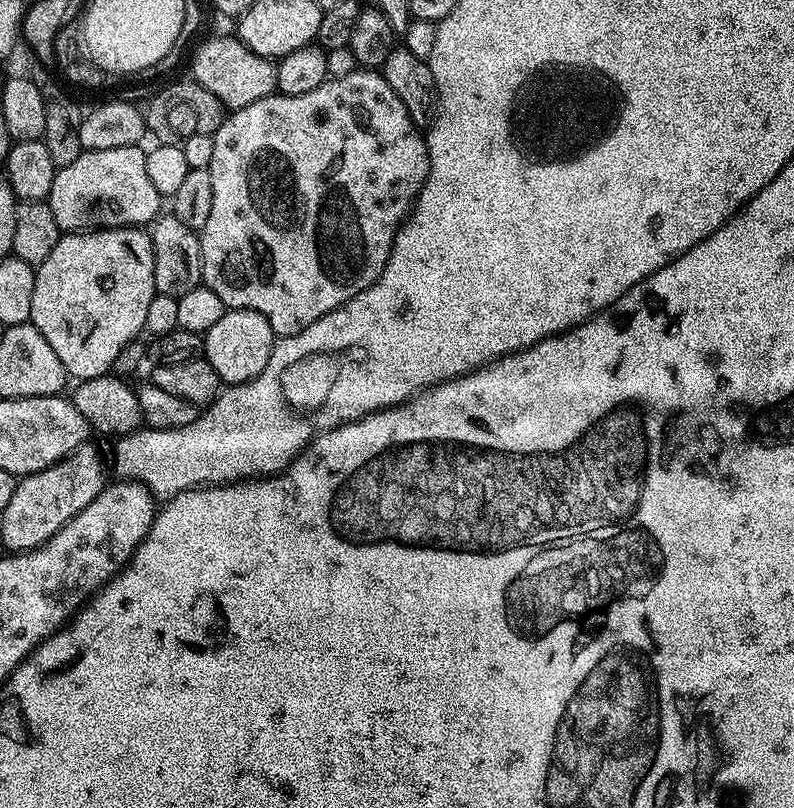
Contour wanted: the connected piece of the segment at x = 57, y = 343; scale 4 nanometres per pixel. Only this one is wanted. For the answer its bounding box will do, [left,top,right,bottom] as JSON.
[30,226,156,381]

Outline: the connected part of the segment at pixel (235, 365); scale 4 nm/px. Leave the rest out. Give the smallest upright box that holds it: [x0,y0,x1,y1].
[203,308,277,385]

